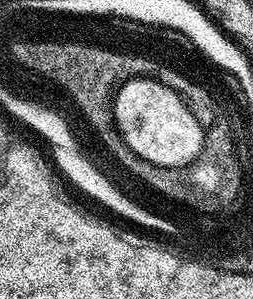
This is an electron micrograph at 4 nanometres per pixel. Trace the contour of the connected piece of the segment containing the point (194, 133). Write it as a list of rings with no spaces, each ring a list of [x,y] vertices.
[[[151,78],[131,79],[114,94],[114,123],[136,155],[160,167],[182,168],[201,154],[204,124],[188,110],[181,97]]]

